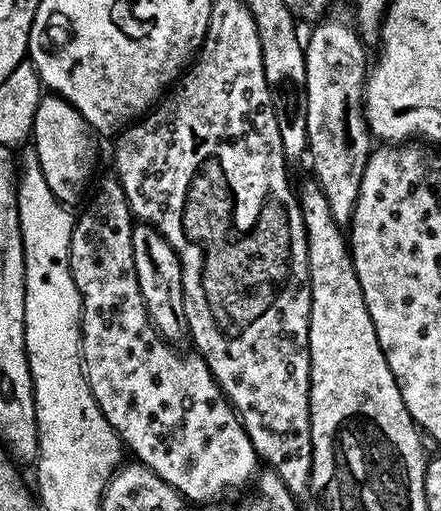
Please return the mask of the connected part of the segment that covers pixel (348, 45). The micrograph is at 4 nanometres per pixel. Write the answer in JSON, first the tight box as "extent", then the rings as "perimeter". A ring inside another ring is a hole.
{"extent":[303,16,375,227],"perimeter":[[[326,16],[324,19],[318,20],[312,26],[313,34],[310,35],[309,41],[304,42],[303,48],[305,50],[305,110],[307,111],[307,139],[309,140],[309,148],[307,150],[307,157],[313,160],[313,173],[317,186],[323,191],[323,195],[327,195],[327,207],[331,207],[331,215],[337,224],[345,227],[352,222],[353,212],[355,211],[355,203],[359,199],[359,187],[363,183],[363,171],[369,162],[369,155],[375,148],[374,138],[369,132],[369,125],[365,121],[365,79],[367,76],[367,61],[365,65],[365,45],[361,42],[362,34],[358,32],[352,24],[348,25],[341,17]]]}

